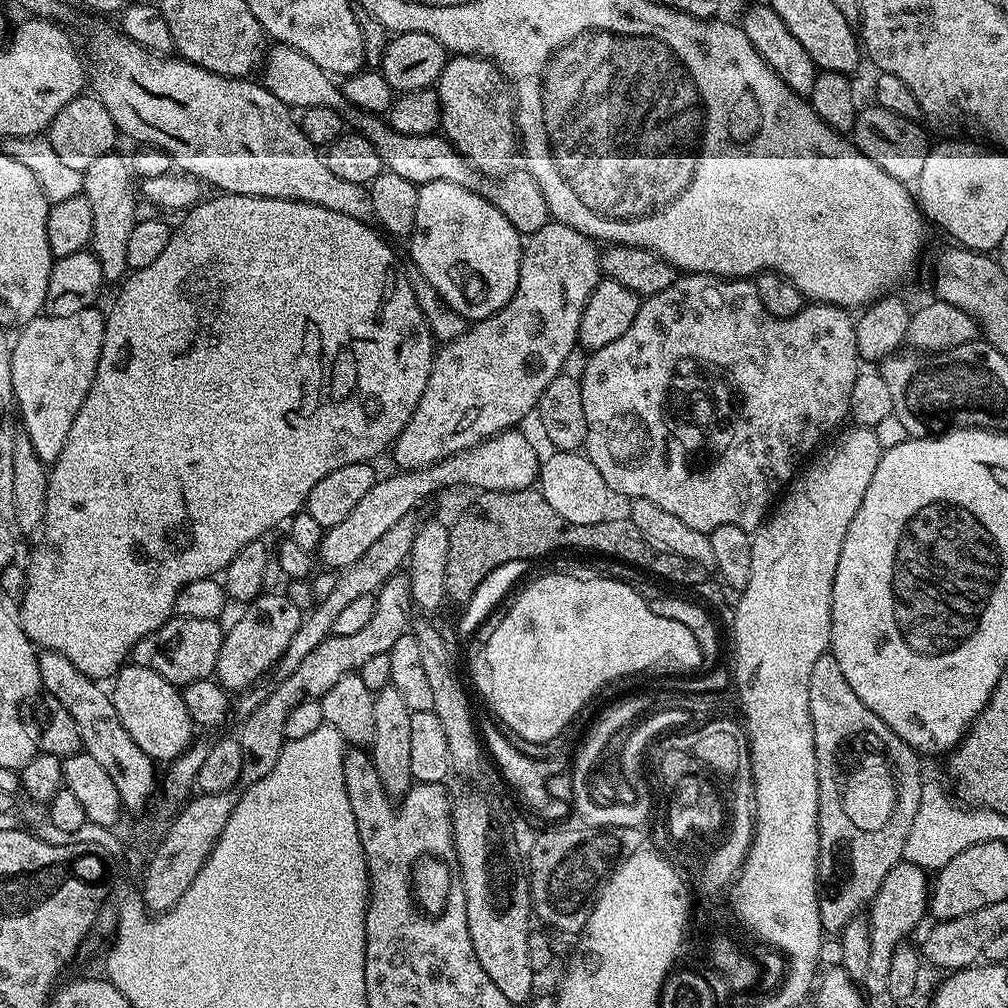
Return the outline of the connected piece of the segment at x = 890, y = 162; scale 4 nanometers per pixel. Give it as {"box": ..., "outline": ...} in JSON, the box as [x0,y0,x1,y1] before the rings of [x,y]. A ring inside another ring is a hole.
{"box":[850,107,930,182],"outline":[[[861,107],[857,111],[850,139],[857,150],[866,154],[866,158],[870,158],[870,162],[878,162],[878,166],[882,166],[882,170],[886,170],[890,178],[915,182],[922,174],[922,166],[926,163],[926,154],[930,147],[929,133],[923,127],[920,129],[920,126],[917,121],[890,114],[890,110],[885,108]]]}

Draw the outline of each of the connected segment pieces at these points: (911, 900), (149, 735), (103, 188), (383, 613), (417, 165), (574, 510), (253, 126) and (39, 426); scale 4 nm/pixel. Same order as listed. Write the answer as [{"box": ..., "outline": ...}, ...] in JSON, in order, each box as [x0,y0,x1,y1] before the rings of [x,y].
[{"box":[862,862,930,997],"outline":[[[901,862],[886,874],[882,886],[870,905],[870,970],[862,981],[862,988],[869,997],[884,996],[890,982],[890,958],[896,945],[909,939],[908,936],[920,924],[924,912],[929,911],[928,898],[930,895],[930,876],[927,871],[913,864]]]},{"box":[110,662,194,762],"outline":[[[128,662],[116,673],[111,684],[110,695],[114,710],[118,710],[118,718],[122,718],[126,734],[130,734],[130,738],[134,738],[134,742],[146,750],[151,760],[171,762],[193,743],[194,725],[186,710],[184,693],[177,685],[166,682],[162,674],[154,674],[154,670],[146,666]]]},{"box":[82,150,138,282],"outline":[[[116,150],[107,152],[85,170],[82,193],[90,202],[90,210],[94,213],[94,234],[90,251],[98,258],[102,266],[102,274],[108,282],[123,281],[129,271],[126,262],[126,246],[138,219],[138,213],[136,213],[138,188],[134,183],[132,165],[127,155],[119,156],[118,153],[119,151]]]},{"box":[238,574,414,786],"outline":[[[404,574],[391,576],[375,593],[374,607],[370,614],[370,622],[362,626],[354,634],[328,636],[313,652],[298,665],[298,670],[290,674],[290,678],[279,681],[273,692],[269,691],[264,700],[255,710],[247,713],[240,724],[238,739],[242,746],[242,774],[240,784],[247,786],[266,778],[274,765],[278,763],[278,754],[282,754],[284,745],[284,723],[286,714],[298,706],[298,702],[305,698],[319,698],[338,682],[338,678],[359,673],[360,668],[369,658],[377,654],[388,654],[388,651],[402,638],[410,628],[413,619],[414,603],[411,594],[411,582]]]},{"box":[362,116,549,236],"outline":[[[372,116],[365,120],[368,121],[365,122],[364,128],[362,127],[363,135],[367,136],[378,151],[378,156],[382,158],[387,171],[399,174],[417,186],[432,181],[448,181],[466,186],[467,189],[474,189],[479,193],[483,192],[483,195],[496,209],[506,215],[522,236],[532,235],[549,223],[545,195],[538,189],[538,184],[534,182],[533,176],[527,169],[518,168],[509,171],[501,180],[487,182],[487,179],[443,135],[437,133],[402,135],[389,127],[381,117]]]},{"box":[538,451,610,526],"outline":[[[583,451],[551,453],[549,460],[545,459],[540,466],[538,490],[554,506],[554,514],[558,514],[568,524],[590,526],[594,522],[602,522],[608,515],[608,499],[610,493],[606,486],[606,478],[598,474],[598,466],[590,462]]]},{"box":[86,28,373,222],"outline":[[[100,28],[89,38],[86,60],[90,65],[91,91],[110,110],[110,118],[114,118],[123,135],[125,132],[140,140],[136,142],[141,145],[169,152],[173,165],[181,173],[194,176],[205,185],[213,184],[221,193],[310,202],[314,206],[326,206],[326,210],[338,210],[338,214],[350,214],[350,218],[365,222],[373,219],[367,187],[330,174],[321,149],[302,134],[293,109],[274,98],[263,83],[255,84],[252,78],[214,74],[172,54],[159,56],[113,28]]]},{"box":[10,306,106,466],"outline":[[[85,306],[78,310],[78,314],[36,316],[15,333],[14,343],[11,345],[10,374],[14,408],[15,411],[20,411],[20,420],[24,423],[23,435],[30,438],[34,454],[45,466],[51,466],[58,454],[62,454],[62,446],[70,434],[70,426],[74,426],[74,418],[78,418],[78,410],[82,410],[82,402],[86,402],[86,394],[96,377],[98,358],[104,345],[106,316],[103,311],[99,312],[92,307],[96,306]]]}]

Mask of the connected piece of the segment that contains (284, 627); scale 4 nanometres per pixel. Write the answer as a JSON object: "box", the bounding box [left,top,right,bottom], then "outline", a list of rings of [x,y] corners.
{"box":[215,592,302,690],"outline":[[[267,592],[256,597],[247,605],[244,616],[240,616],[224,634],[222,650],[218,654],[215,679],[225,689],[247,690],[263,676],[267,677],[282,658],[286,646],[290,646],[290,638],[298,630],[302,613],[294,602],[290,602],[287,594]]]}

